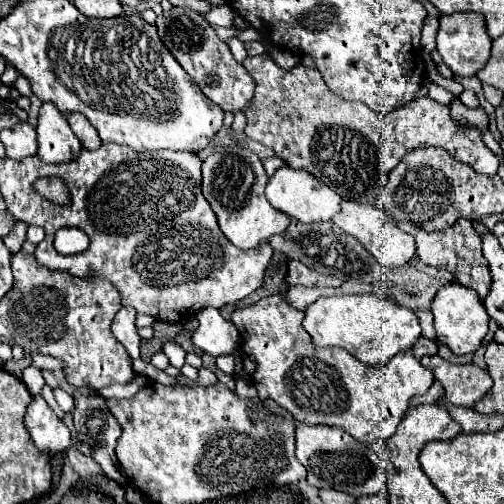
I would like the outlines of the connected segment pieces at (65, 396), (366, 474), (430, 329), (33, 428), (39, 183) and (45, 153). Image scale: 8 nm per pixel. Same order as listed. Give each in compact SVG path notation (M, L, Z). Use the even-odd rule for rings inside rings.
M58 388L58 390L54 390L54 392L56 392L56 400L58 400L60 408L62 408L66 414L70 414L72 408L74 408L74 400L72 400L72 396L70 396L68 392L64 392L62 388Z
M300 424L296 428L296 458L308 470L306 480L314 488L334 488L358 498L374 496L386 486L386 470L378 454L338 426Z
M414 310L414 314L418 314L420 326L422 326L422 336L428 340L434 340L434 322L432 322L432 314L428 314L428 310Z
M38 394L32 398L26 412L26 428L40 450L46 452L62 452L68 448L76 448L84 456L90 456L90 446L86 442L74 442L66 424L52 412L46 400Z
M54 176L38 178L32 186L34 186L36 194L40 194L40 196L46 198L46 200L50 200L52 204L58 204L58 206L66 206L66 204L70 204L68 188L64 186L64 182L62 182L60 178L54 178Z
M42 104L36 132L38 132L36 156L42 162L60 164L60 162L72 162L72 158L78 158L82 144L72 132L72 128L68 126L66 116L62 116L56 110L56 106Z

